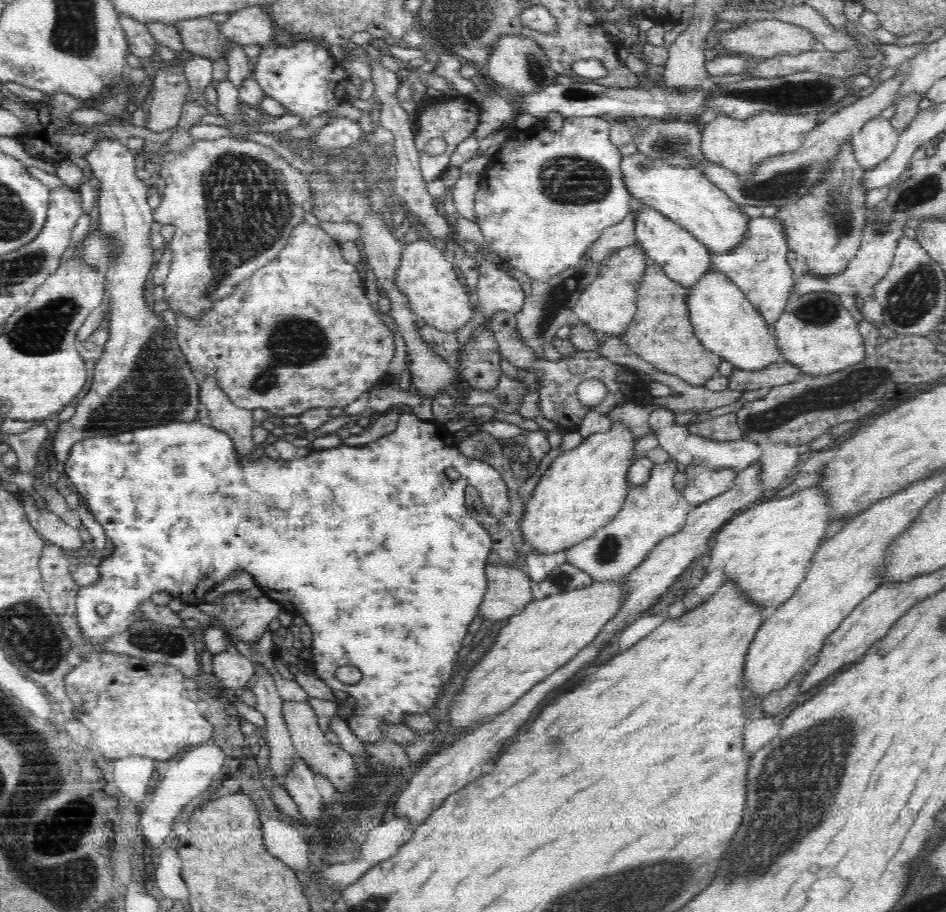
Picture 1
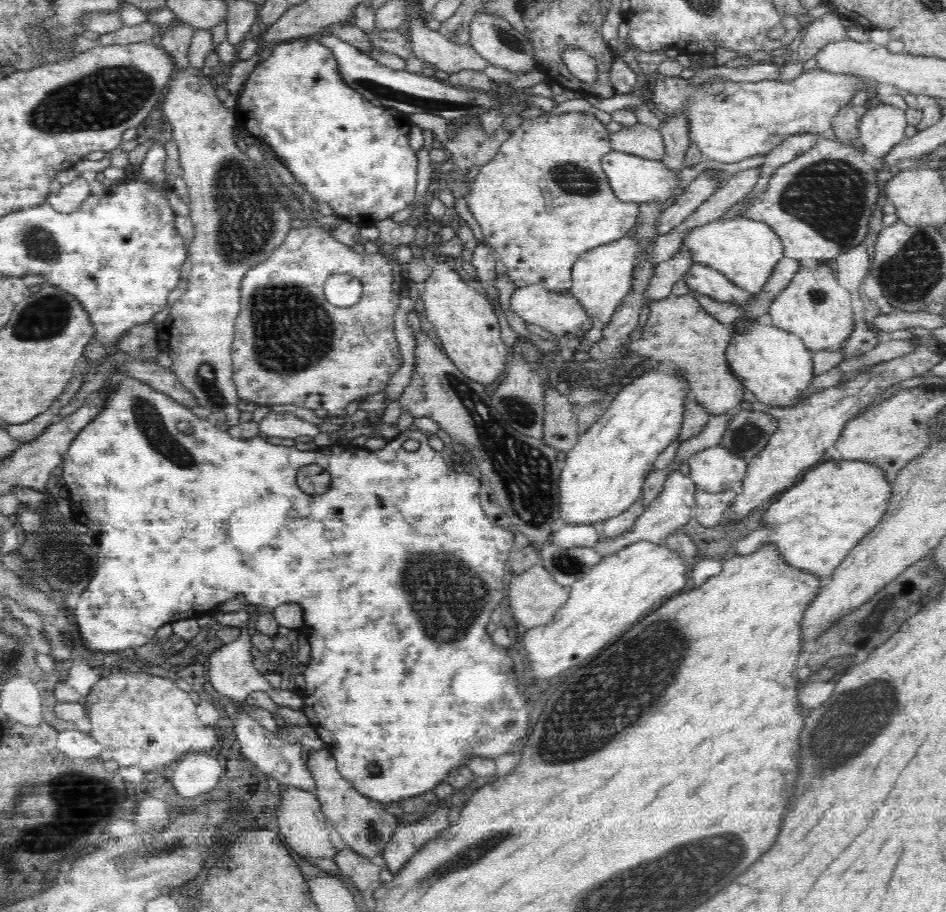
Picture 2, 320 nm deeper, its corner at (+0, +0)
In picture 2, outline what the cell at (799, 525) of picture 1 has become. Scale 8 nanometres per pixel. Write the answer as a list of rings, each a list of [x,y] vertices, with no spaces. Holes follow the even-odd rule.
[[[828,459],[815,469],[807,471],[799,484],[783,491],[782,498],[768,508],[764,524],[778,530],[776,532],[770,530],[770,536],[767,536],[761,544],[763,546],[769,544],[776,548],[781,560],[786,560],[796,570],[806,570],[808,574],[816,577],[831,575],[845,558],[844,554],[847,555],[848,550],[852,550],[884,515],[887,499],[891,495],[889,494],[891,483],[884,476],[884,472],[874,464],[847,460],[835,462]]]

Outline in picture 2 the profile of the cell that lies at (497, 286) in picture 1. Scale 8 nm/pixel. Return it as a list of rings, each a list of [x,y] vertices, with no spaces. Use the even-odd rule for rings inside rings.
[[[544,285],[517,287],[510,297],[509,305],[513,312],[523,318],[524,322],[541,326],[550,334],[554,334],[557,338],[556,340],[566,336],[566,338],[570,338],[575,343],[578,334],[588,332],[594,325],[588,313],[581,308],[580,304],[577,304],[574,295],[553,291]]]

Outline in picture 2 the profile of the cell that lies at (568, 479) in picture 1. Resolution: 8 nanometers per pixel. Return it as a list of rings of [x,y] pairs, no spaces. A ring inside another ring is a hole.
[[[673,368],[672,371],[666,371],[664,369],[650,369],[635,378],[632,382],[625,385],[624,388],[614,396],[614,399],[609,404],[609,407],[604,411],[604,414],[600,416],[598,420],[584,433],[581,434],[576,442],[576,446],[572,447],[572,450],[567,452],[567,458],[563,462],[561,467],[560,478],[558,479],[558,500],[559,500],[559,517],[565,520],[570,525],[597,525],[599,526],[603,521],[607,521],[608,518],[615,517],[622,514],[625,510],[632,506],[636,500],[641,498],[641,490],[646,480],[646,477],[650,472],[654,470],[654,462],[658,455],[670,445],[674,444],[674,440],[678,438],[680,431],[682,430],[682,418],[684,418],[684,399],[690,394],[688,381],[684,380],[684,377],[680,376],[680,373]]]

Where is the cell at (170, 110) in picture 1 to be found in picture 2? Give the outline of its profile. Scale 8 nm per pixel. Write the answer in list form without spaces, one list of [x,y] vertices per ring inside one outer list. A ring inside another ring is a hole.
[[[186,23],[166,26],[159,46],[174,57],[174,71],[190,67],[187,52],[193,34],[194,27]]]

